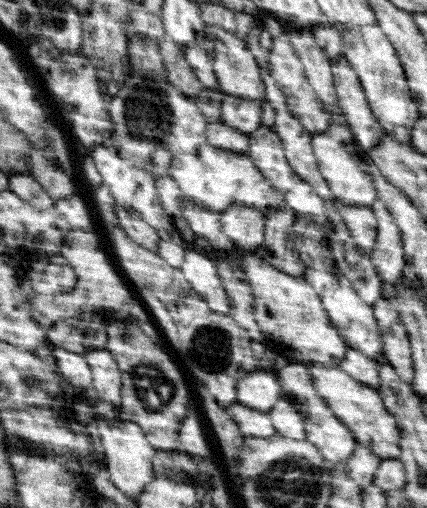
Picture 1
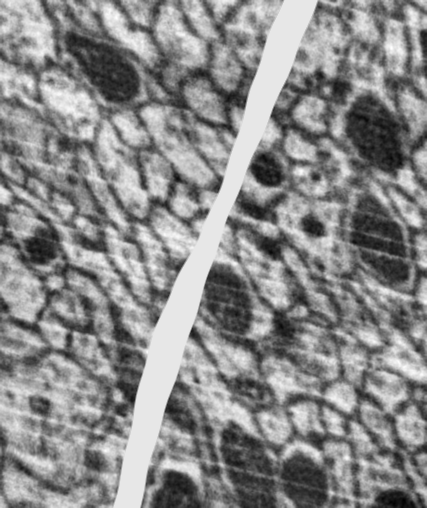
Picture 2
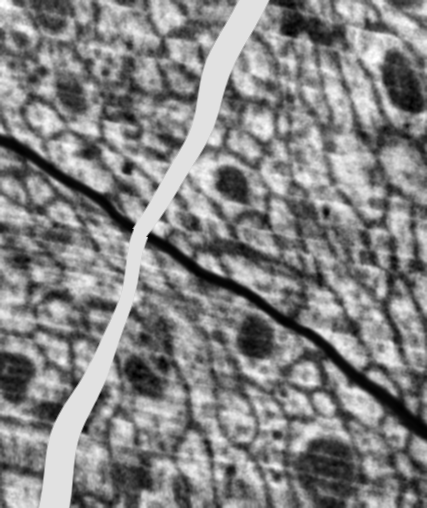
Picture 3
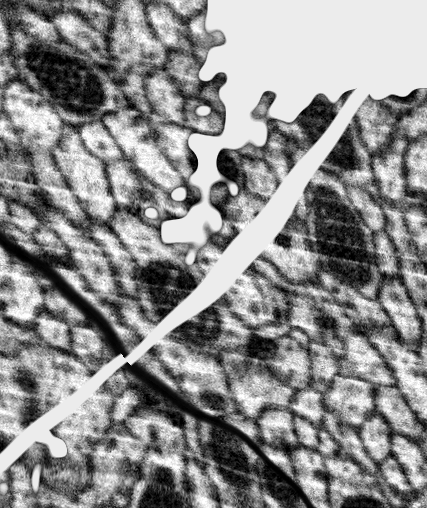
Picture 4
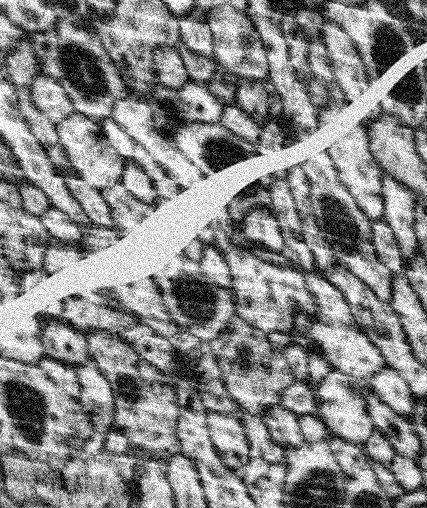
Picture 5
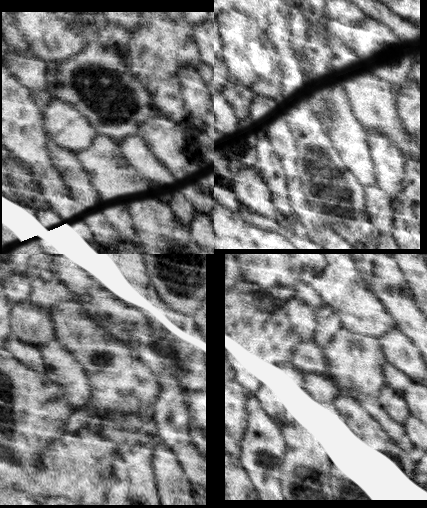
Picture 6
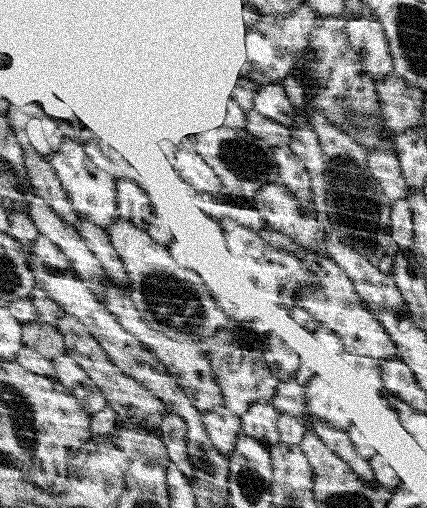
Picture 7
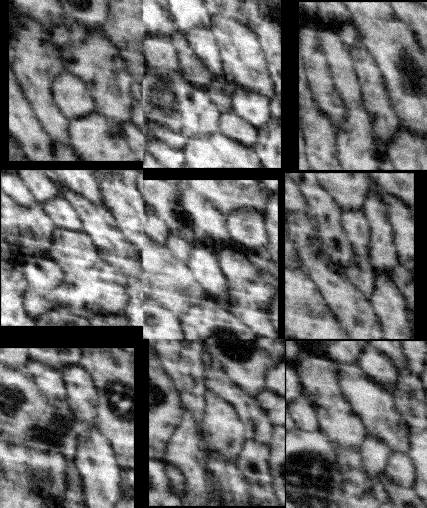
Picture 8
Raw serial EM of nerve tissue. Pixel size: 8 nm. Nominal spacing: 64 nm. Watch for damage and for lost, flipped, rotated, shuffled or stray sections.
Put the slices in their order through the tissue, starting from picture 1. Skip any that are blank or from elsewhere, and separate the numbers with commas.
1, 8, 3, 5, 6, 7, 4, 2

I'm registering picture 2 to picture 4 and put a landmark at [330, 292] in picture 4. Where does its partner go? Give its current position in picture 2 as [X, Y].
[360, 282]

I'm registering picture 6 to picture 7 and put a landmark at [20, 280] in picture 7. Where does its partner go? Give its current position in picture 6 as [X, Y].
[15, 257]

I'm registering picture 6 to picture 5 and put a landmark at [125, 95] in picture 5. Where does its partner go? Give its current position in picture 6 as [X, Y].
[148, 110]

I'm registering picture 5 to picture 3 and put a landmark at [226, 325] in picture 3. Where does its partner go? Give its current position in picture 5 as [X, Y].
[216, 346]

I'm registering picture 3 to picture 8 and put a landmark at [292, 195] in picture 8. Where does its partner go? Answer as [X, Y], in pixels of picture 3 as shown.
[307, 207]

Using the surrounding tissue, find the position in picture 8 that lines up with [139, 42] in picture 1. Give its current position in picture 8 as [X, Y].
[149, 32]

